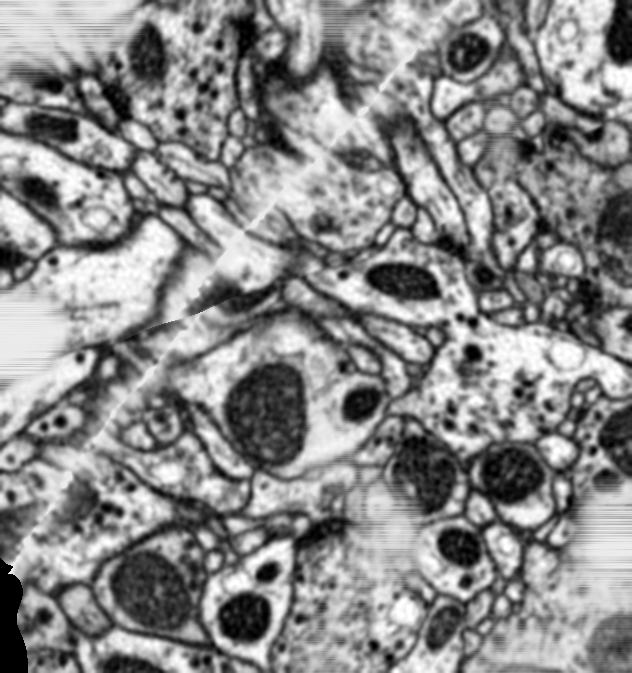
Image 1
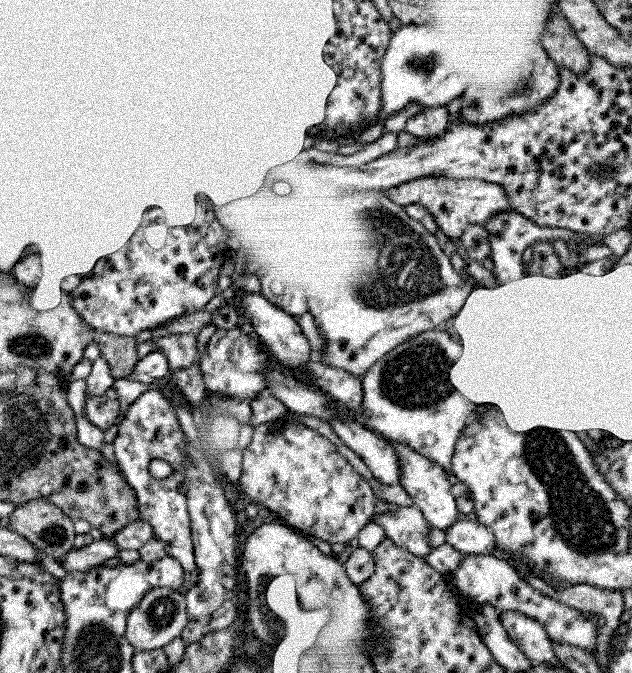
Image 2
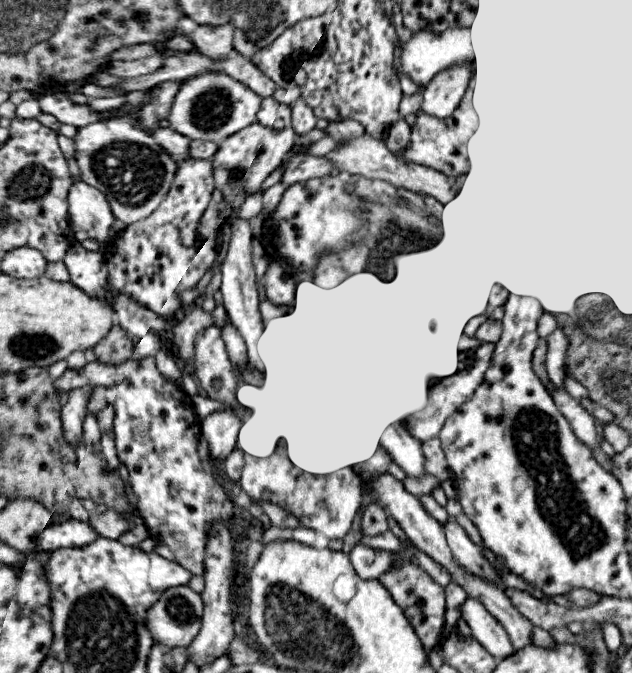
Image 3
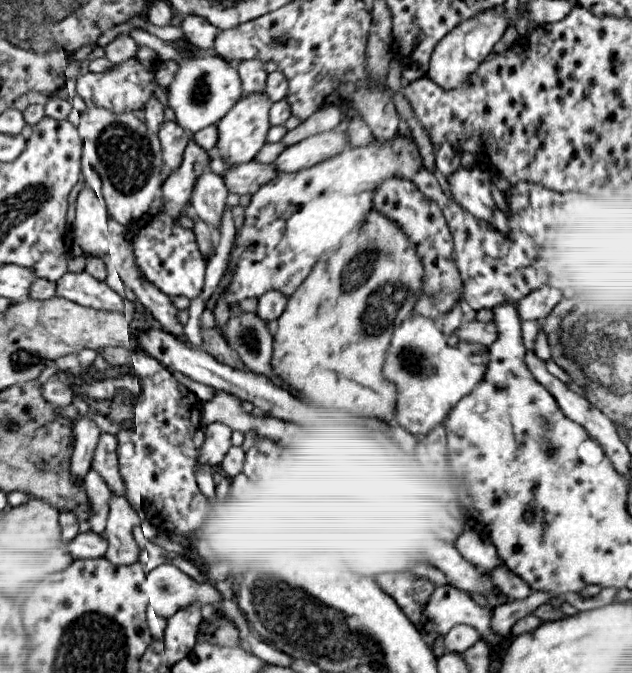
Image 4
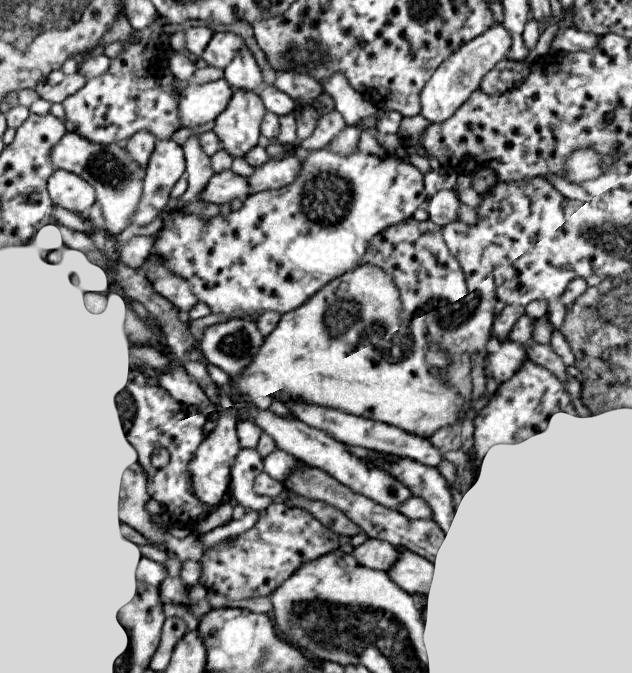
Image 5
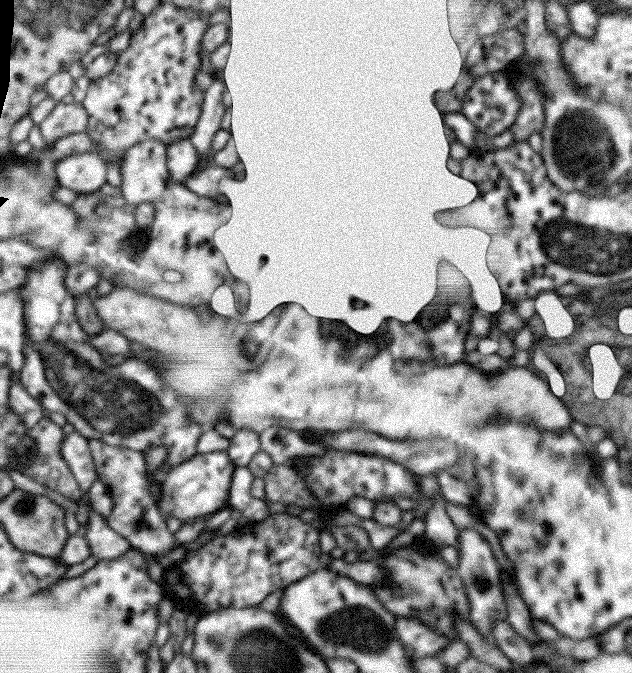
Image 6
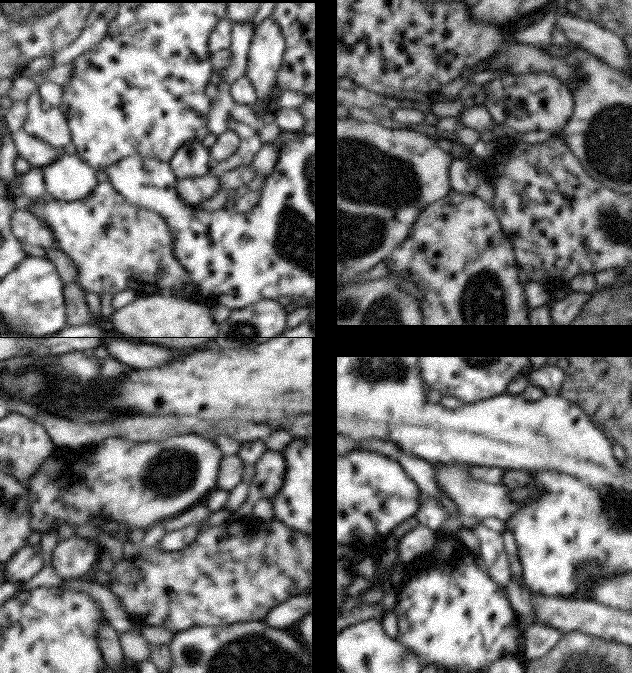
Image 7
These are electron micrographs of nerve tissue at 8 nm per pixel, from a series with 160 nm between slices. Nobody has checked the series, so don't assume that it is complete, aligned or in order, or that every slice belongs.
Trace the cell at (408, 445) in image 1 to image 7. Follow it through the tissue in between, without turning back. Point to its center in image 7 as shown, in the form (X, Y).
(267, 44)

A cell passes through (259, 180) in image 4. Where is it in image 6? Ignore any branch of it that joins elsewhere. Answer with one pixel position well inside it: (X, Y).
(209, 183)

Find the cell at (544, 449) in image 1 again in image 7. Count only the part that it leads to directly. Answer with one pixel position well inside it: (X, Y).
(71, 178)

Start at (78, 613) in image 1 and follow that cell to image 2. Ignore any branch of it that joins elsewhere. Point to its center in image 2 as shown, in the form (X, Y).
(558, 40)

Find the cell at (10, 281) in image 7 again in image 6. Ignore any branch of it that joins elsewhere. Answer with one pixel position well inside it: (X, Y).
(128, 409)

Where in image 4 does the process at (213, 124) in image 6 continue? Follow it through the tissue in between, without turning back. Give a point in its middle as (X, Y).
(208, 197)

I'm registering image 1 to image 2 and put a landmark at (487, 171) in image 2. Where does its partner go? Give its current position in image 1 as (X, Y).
(170, 505)

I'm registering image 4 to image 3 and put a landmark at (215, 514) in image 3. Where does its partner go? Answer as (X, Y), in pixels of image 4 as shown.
(208, 499)

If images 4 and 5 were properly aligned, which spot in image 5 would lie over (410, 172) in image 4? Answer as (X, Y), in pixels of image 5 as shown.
(399, 208)

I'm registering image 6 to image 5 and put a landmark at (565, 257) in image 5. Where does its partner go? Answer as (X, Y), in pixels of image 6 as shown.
(534, 266)

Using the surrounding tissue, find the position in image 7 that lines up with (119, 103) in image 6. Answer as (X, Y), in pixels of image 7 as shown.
(106, 109)

